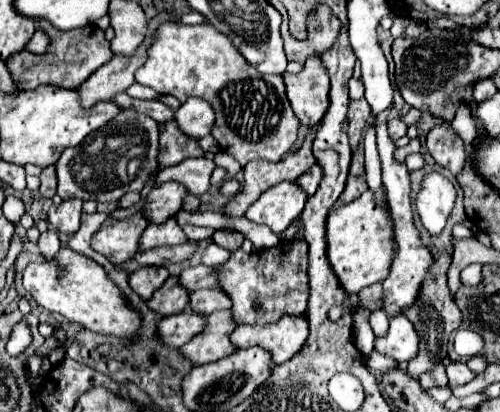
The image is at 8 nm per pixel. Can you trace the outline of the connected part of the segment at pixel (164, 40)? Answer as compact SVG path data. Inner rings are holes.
M164 22L158 32L154 34L154 40L148 48L148 60L146 64L136 72L136 82L148 88L154 88L160 94L174 96L184 103L192 94L200 94L198 98L212 104L216 112L216 124L212 130L212 136L218 140L220 150L236 158L242 166L250 160L262 158L270 162L282 160L290 152L290 148L296 142L298 136L298 120L290 108L290 102L286 98L286 88L282 82L282 76L278 74L260 74L254 66L248 66L244 58L240 58L240 52L234 48L234 44L228 40L228 36L216 32L210 24L198 24L198 26L184 26L176 22Z

